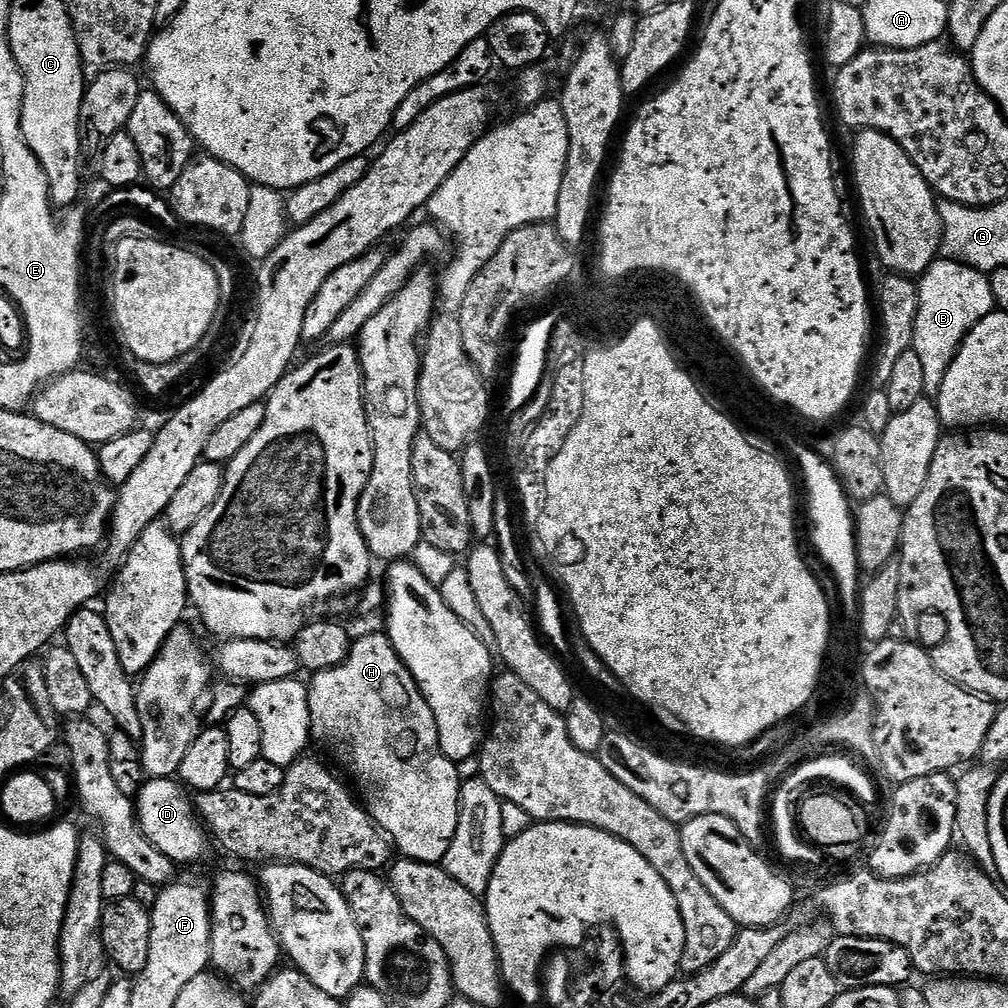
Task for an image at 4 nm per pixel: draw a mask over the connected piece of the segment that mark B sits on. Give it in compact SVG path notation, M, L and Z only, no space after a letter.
M937 258L919 277L917 296L919 310L914 322L911 351L916 352L922 361L925 397L935 398L963 340L978 322L995 309L993 291L985 273L955 260Z

